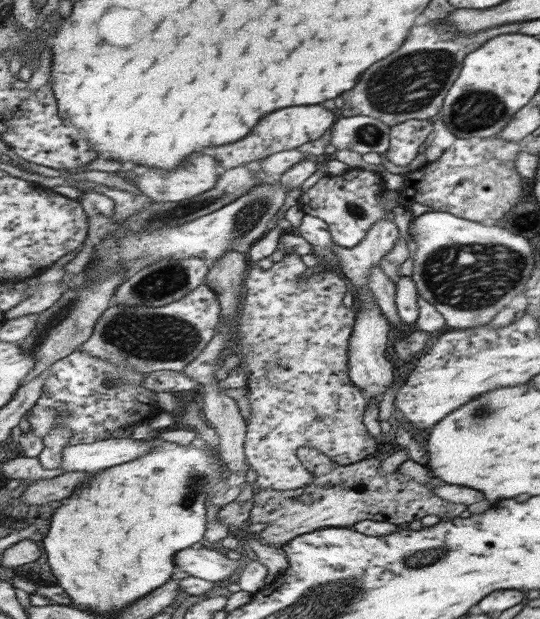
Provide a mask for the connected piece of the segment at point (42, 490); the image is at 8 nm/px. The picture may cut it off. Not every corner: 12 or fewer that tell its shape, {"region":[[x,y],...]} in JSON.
{"region":[[68,471],[30,484],[30,504],[65,501],[91,473]]}

